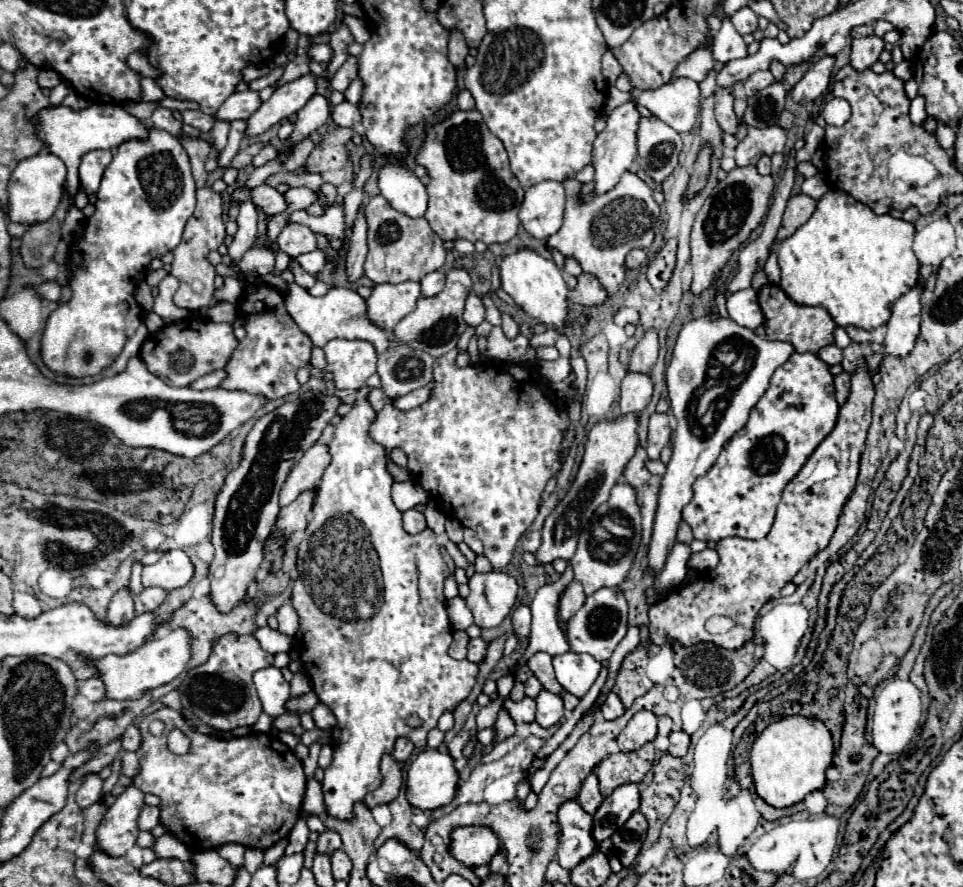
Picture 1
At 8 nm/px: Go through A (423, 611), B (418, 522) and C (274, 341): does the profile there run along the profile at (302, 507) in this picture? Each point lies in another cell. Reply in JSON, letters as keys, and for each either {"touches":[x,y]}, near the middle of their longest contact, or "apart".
{"A":{"touches":[312,504]},"B":"apart","C":"apart"}

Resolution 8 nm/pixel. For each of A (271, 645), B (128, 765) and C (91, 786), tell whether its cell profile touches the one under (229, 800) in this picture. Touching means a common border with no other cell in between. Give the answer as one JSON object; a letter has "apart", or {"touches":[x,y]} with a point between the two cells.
{"A":"apart","B":{"touches":[139,765]},"C":"apart"}

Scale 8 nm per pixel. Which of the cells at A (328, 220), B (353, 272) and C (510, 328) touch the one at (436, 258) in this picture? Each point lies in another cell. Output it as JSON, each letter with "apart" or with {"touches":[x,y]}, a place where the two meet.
{"A":"apart","B":{"touches":[366,242]},"C":"apart"}

